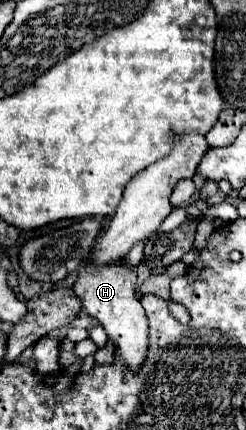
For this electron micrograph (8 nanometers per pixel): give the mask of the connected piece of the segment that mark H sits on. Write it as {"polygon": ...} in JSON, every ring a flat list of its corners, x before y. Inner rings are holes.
{"polygon":[[126,260,116,262,112,268,92,268,84,264,78,268,74,292,82,300,82,308,104,326,108,338,116,340,116,352,122,354,128,368,138,370,148,350,148,322,142,304,136,298,136,270,126,268]]}

